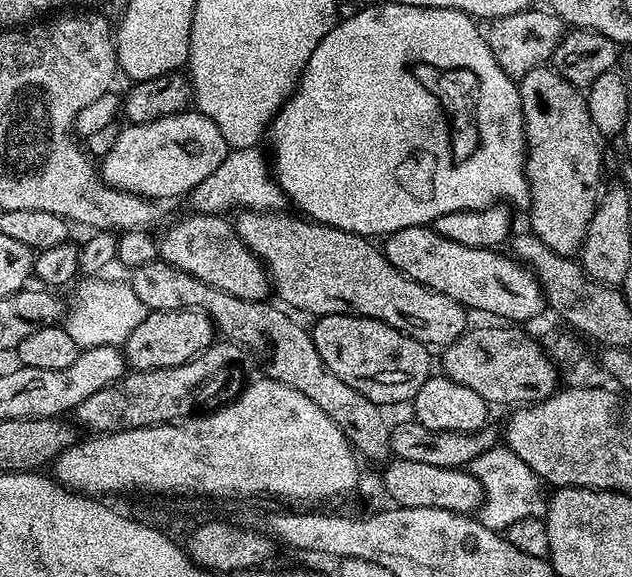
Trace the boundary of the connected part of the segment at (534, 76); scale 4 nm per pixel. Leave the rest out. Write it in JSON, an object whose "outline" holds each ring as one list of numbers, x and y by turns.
{"outline":[[549,64,537,66,523,75,519,79,517,91,521,97,521,111,525,121,525,179,529,181,528,229,536,238,543,240,551,252,569,256,580,251,585,243,589,221,597,211,597,185,601,182,601,146,597,143,599,135,593,128,589,103,578,87,563,80,563,76,559,76]]}

